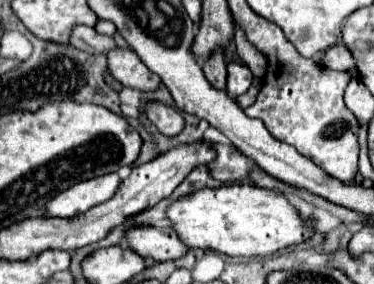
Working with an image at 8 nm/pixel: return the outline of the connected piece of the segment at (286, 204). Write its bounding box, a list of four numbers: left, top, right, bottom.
[166,183,318,257]

